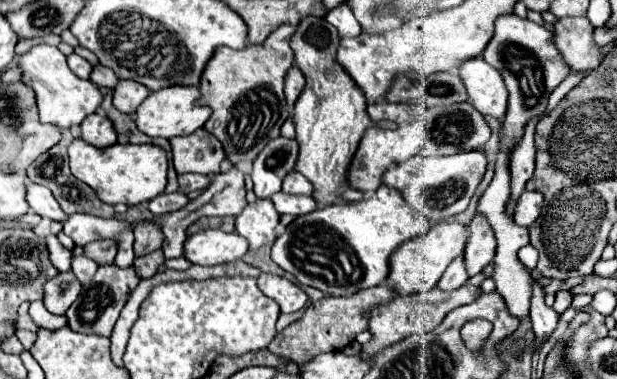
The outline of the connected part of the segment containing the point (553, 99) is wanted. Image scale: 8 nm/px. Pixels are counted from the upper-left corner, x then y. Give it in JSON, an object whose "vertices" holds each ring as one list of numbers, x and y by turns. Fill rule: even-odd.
{"vertices":[[571,72,549,95,545,114,551,112,551,110,553,110,553,108,555,108,555,106,557,106,557,104,559,104,559,102,569,93,569,91,581,82,584,76,586,76,586,74,582,72]]}

